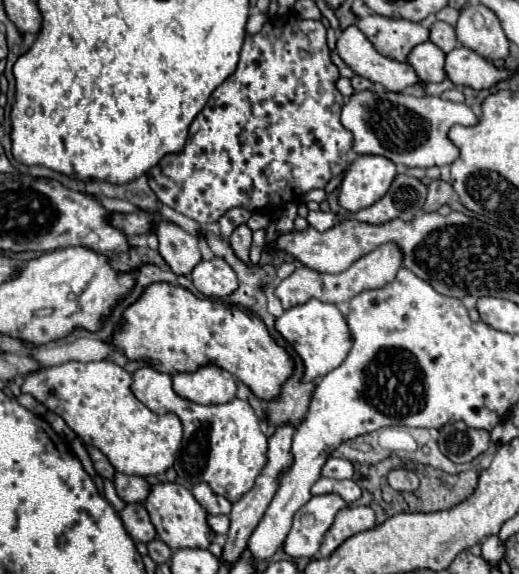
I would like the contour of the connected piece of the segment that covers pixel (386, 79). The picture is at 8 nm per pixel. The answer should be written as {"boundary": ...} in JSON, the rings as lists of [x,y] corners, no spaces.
{"boundary":[[[355,24],[339,34],[335,50],[355,74],[379,82],[391,92],[401,92],[419,80],[409,64],[379,54]]]}

